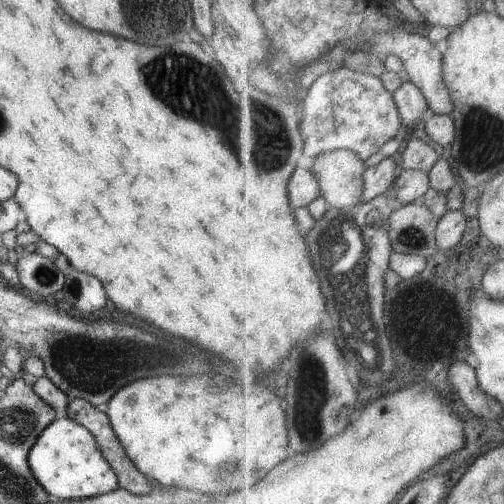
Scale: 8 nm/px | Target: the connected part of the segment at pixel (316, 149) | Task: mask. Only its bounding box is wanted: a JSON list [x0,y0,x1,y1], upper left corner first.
[301,64,405,160]

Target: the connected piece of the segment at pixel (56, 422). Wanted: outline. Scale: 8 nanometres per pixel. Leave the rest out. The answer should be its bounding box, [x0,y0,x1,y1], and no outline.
[27,416,119,500]

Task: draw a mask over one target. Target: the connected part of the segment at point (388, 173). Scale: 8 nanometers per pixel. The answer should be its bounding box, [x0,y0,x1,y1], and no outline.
[364,155,398,203]

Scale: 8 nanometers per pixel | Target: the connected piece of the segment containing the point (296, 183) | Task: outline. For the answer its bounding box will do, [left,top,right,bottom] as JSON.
[289,167,322,208]

